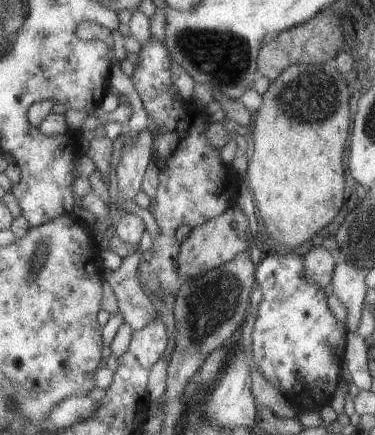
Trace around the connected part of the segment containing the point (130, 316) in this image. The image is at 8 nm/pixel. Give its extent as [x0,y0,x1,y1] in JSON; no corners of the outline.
[103,252,158,330]

